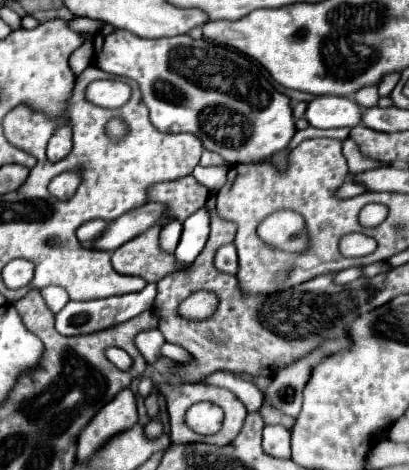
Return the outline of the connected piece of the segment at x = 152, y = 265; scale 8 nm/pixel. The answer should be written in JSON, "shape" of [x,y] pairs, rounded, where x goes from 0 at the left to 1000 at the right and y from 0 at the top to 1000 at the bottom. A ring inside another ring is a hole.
{"shape":[[[394,474],[364,483],[350,500],[325,504],[271,538],[281,577],[306,585],[340,585],[359,602],[384,602],[408,581],[438,572],[423,543],[389,534],[389,479]]]}

